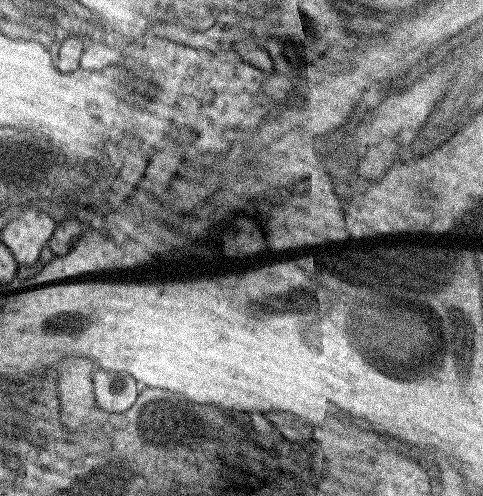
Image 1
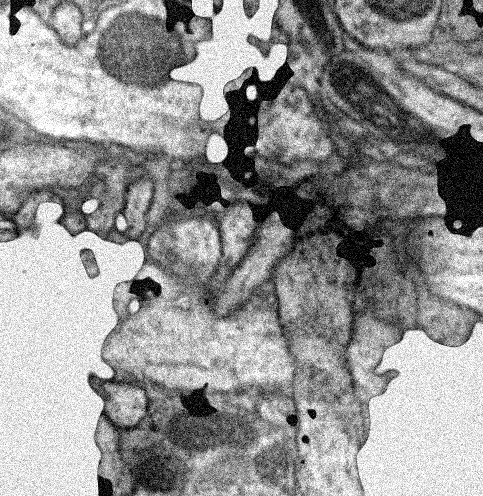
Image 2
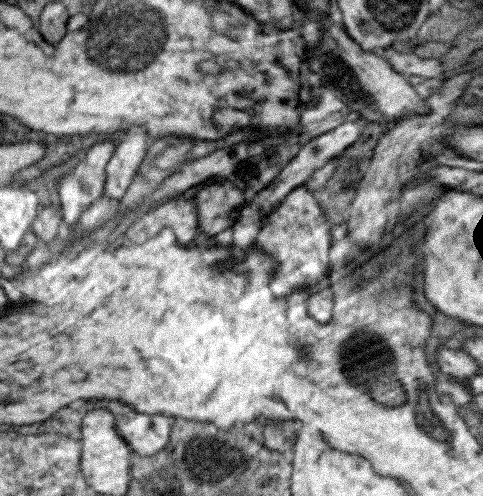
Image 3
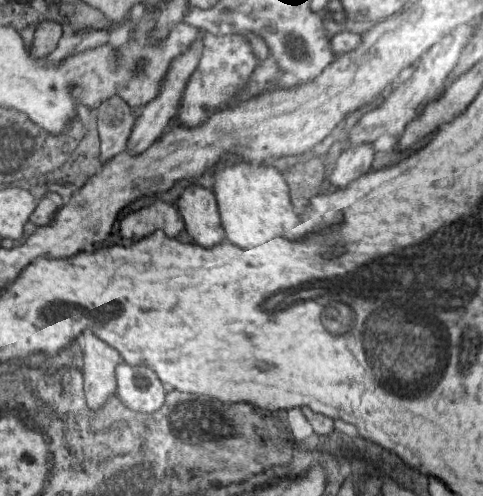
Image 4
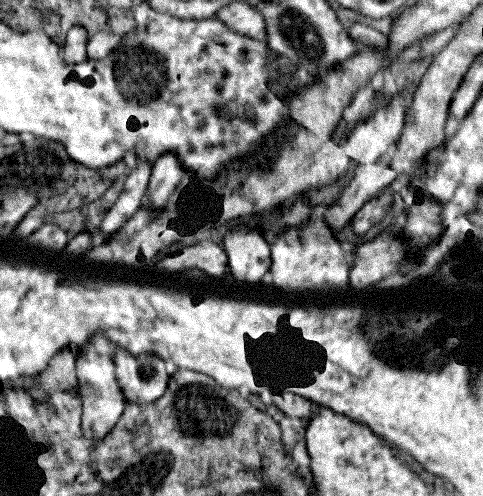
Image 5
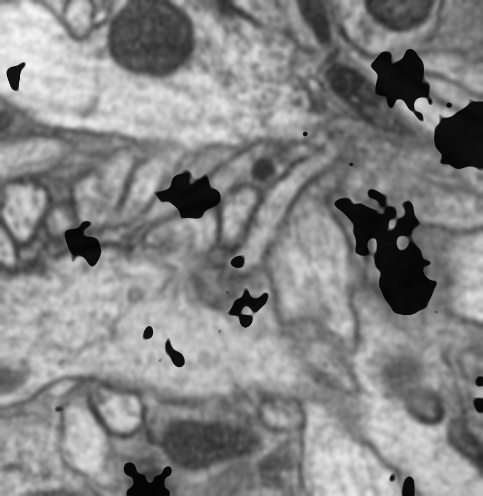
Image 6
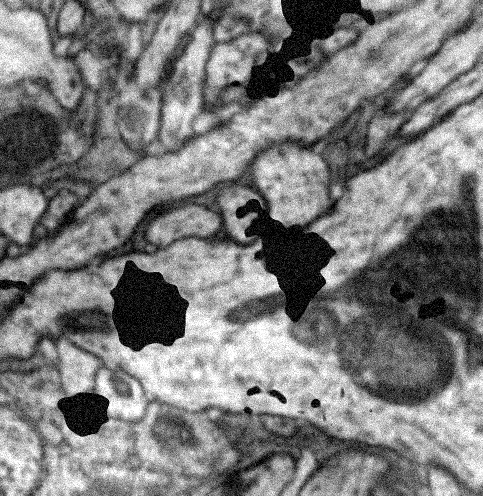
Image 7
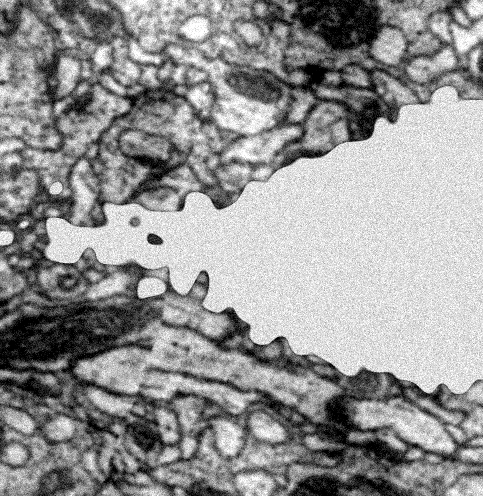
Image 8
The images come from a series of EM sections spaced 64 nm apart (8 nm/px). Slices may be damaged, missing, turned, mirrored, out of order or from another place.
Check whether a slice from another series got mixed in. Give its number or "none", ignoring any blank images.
8

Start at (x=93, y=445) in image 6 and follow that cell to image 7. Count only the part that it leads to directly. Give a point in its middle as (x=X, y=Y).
(x=78, y=367)

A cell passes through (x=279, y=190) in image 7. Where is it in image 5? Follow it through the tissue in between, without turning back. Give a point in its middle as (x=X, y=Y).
(x=307, y=261)

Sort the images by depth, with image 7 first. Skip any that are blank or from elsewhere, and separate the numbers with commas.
7, 4, 1, 5, 3, 6, 2

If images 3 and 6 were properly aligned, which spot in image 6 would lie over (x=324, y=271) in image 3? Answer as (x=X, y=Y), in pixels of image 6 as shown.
(x=343, y=289)

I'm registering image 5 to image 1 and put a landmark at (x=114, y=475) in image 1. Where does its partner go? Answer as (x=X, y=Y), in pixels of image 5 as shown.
(x=148, y=472)

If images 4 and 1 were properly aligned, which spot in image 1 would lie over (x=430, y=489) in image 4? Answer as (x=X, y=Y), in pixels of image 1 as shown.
(x=436, y=459)

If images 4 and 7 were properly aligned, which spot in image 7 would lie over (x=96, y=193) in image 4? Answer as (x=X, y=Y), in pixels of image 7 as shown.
(x=118, y=199)

